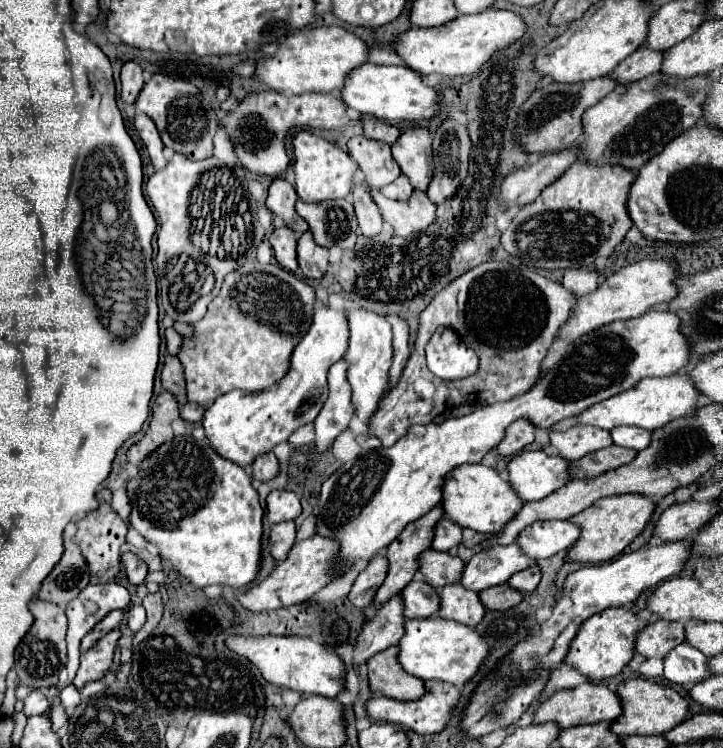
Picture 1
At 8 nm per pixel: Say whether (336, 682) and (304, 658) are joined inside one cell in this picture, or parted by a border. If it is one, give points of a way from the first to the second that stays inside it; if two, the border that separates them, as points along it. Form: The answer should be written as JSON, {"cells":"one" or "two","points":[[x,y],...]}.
{"cells":"one","points":[[331,685]]}

